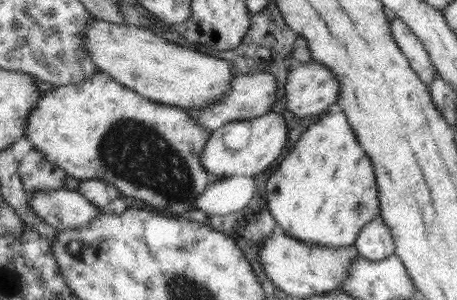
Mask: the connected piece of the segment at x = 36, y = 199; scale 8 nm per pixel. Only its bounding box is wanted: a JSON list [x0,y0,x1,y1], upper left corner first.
[28,188,109,231]

